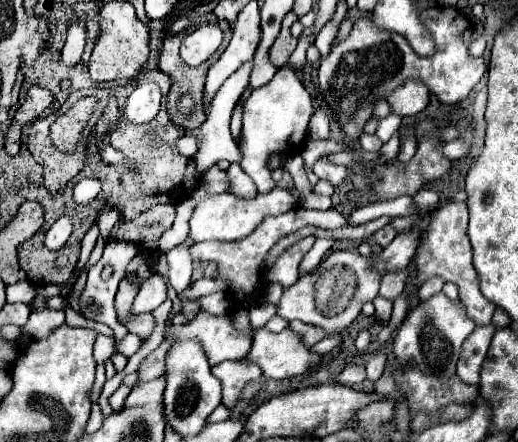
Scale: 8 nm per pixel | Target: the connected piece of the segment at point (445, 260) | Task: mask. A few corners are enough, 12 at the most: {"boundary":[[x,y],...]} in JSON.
{"boundary":[[468,205],[396,217],[398,233],[418,231],[418,285],[456,283],[476,325],[492,321],[466,235]]}

